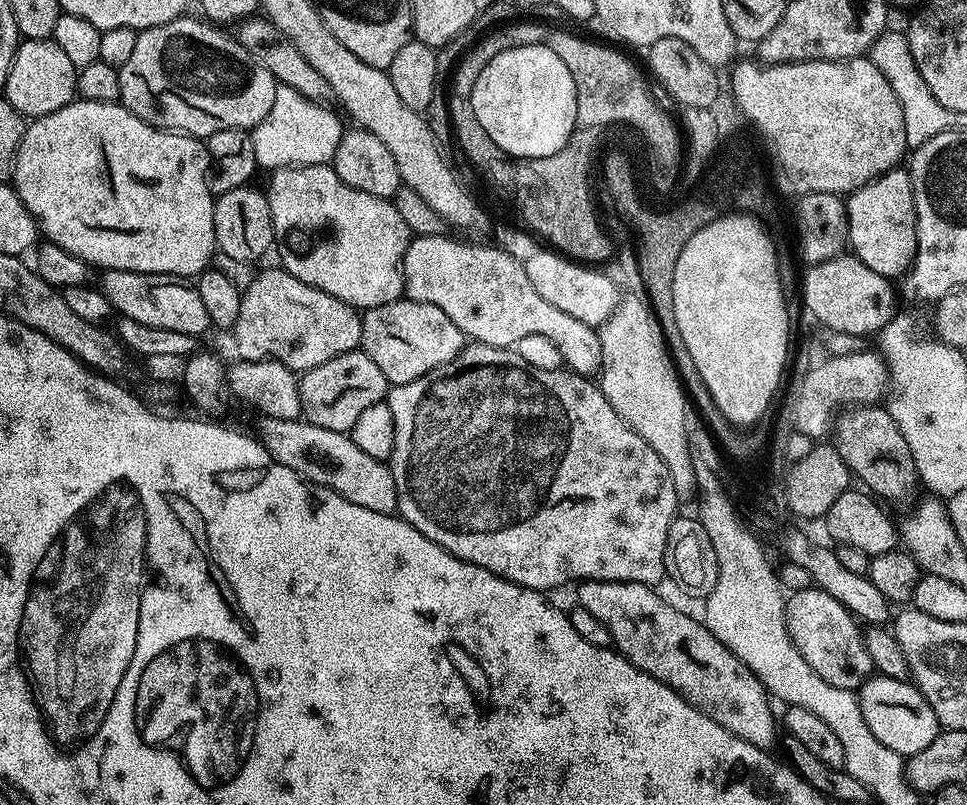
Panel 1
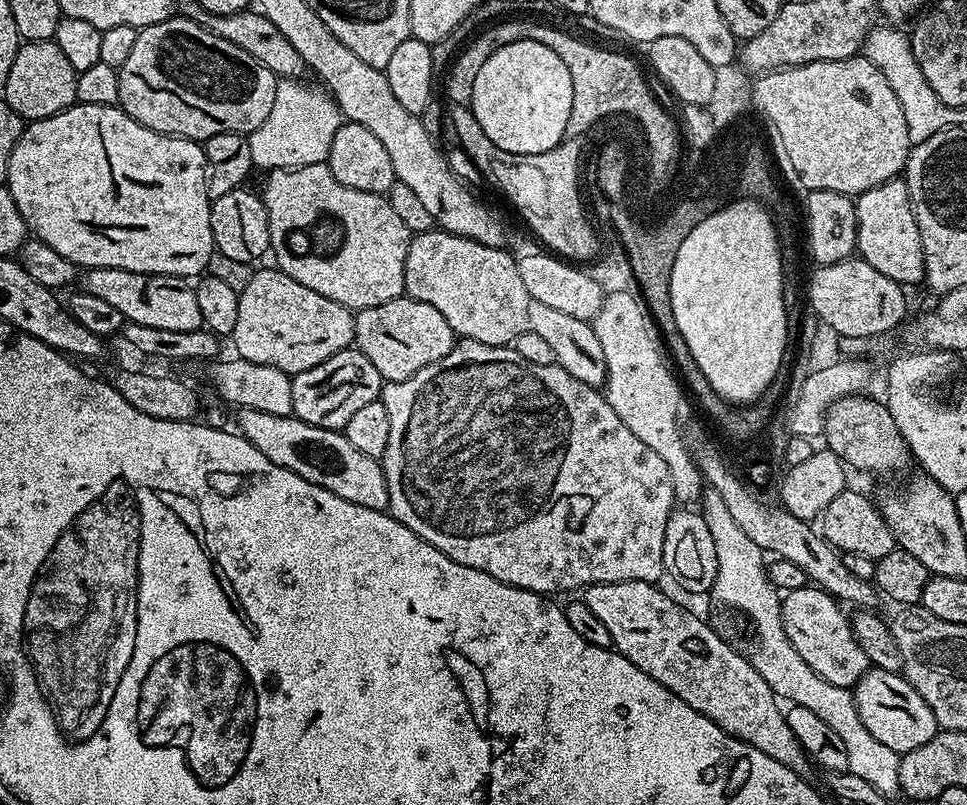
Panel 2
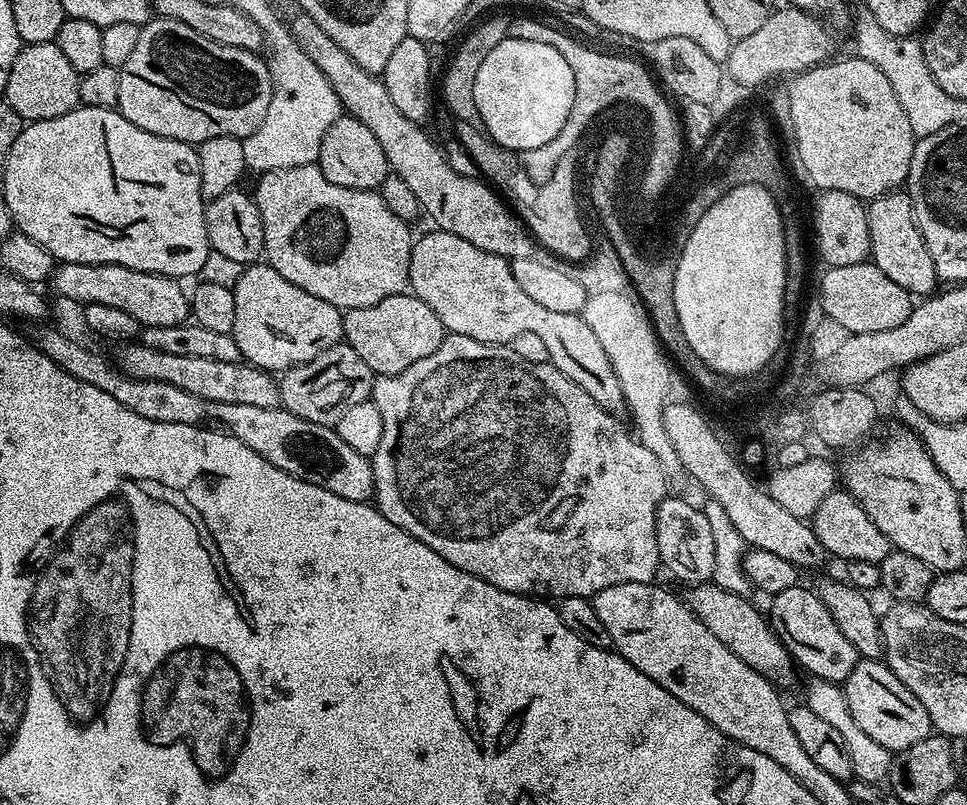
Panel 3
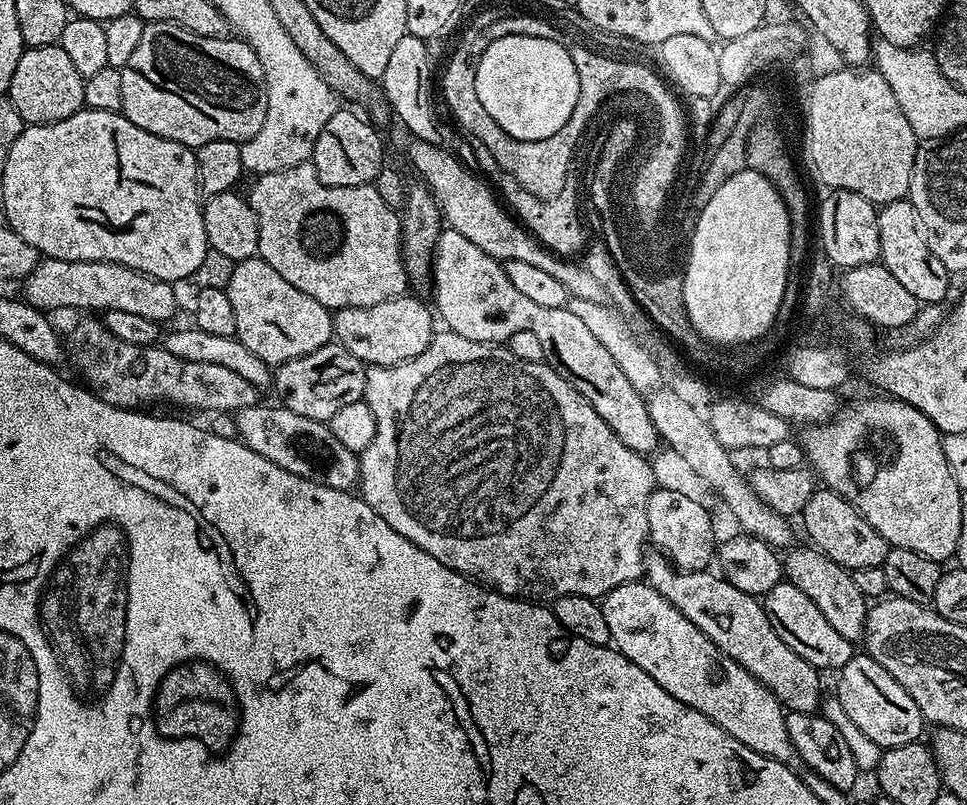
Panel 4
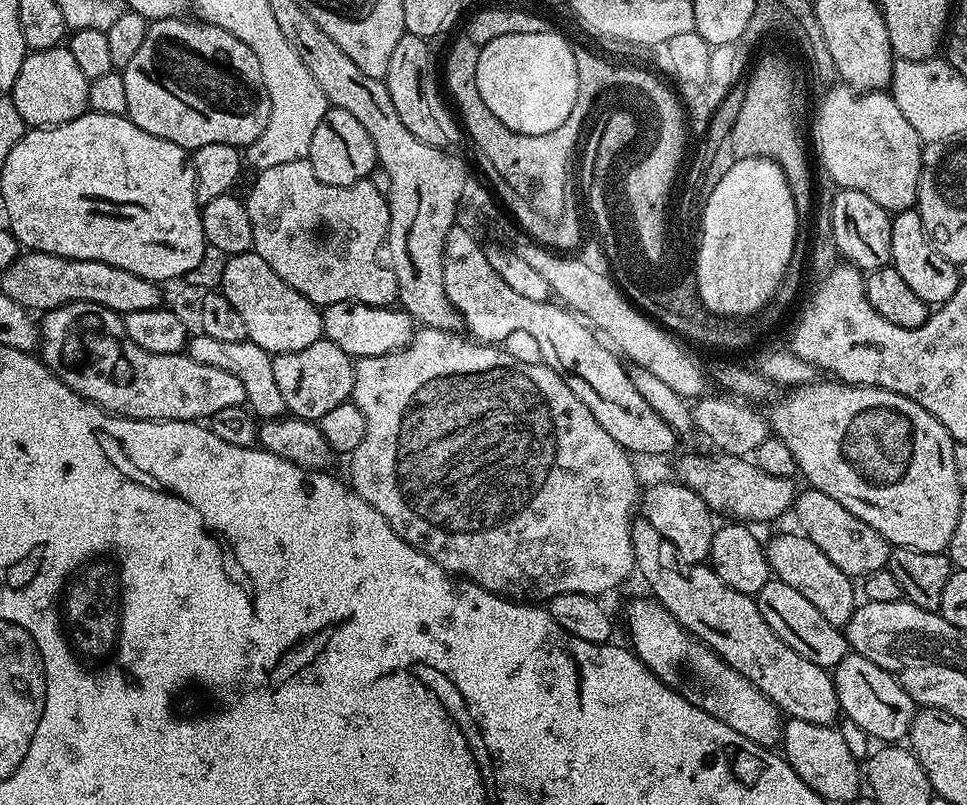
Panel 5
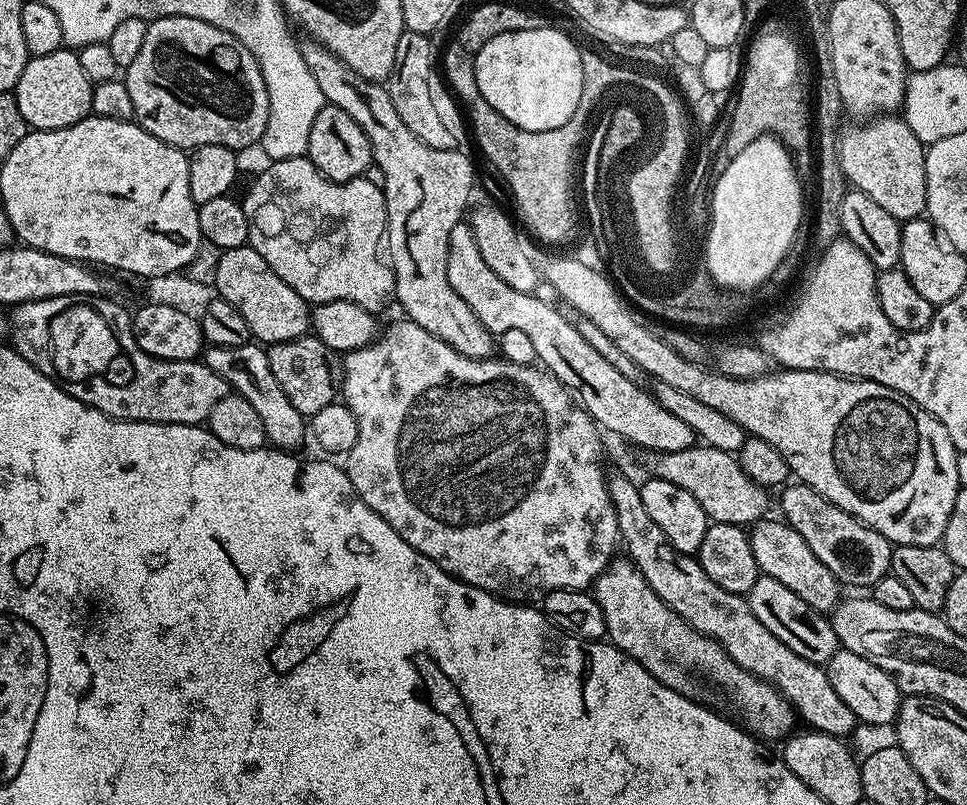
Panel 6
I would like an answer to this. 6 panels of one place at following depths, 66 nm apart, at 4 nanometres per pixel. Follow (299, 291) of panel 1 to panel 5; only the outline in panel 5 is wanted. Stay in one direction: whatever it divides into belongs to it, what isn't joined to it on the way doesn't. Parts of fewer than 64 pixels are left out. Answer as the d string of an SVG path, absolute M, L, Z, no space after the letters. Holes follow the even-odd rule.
M255 250L228 257L219 291L223 292L230 306L238 310L248 339L270 354L306 350L306 346L324 335L321 309L298 294L298 290L286 286Z

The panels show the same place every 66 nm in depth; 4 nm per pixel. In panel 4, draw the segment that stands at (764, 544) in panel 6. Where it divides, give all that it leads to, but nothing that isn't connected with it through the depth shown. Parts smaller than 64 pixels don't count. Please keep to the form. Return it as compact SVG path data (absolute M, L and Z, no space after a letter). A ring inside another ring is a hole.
M793 547L787 553L789 556L785 555L782 560L782 572L787 583L798 586L798 590L802 590L802 594L806 594L806 598L810 598L810 602L814 602L818 610L822 610L826 622L830 622L830 626L834 626L834 630L838 630L842 638L859 641L864 634L864 623L870 604L862 590L858 590L858 585L854 583L852 572L838 566L838 562L826 558L826 554L822 554L817 548L795 548Z

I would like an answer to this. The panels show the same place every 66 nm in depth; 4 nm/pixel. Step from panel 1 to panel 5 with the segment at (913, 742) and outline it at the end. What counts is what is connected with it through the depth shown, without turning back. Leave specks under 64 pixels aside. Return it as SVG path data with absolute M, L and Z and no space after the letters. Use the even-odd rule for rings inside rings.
M849 651L837 662L831 677L841 713L853 720L873 741L900 742L909 735L918 708L893 673L870 662L870 658L862 658L857 652Z

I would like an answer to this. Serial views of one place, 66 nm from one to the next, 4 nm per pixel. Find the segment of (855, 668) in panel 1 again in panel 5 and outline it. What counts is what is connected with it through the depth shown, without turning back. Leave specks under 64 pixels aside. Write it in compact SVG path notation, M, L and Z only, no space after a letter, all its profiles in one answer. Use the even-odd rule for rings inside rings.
M769 578L766 586L756 592L754 599L762 618L766 618L766 626L770 626L770 630L774 630L774 634L790 646L790 650L798 650L802 658L810 658L810 662L832 670L842 657L848 655L850 649L845 633L830 626L822 610L818 610L818 606L812 605L807 598L802 598L798 590L786 586L786 582Z

